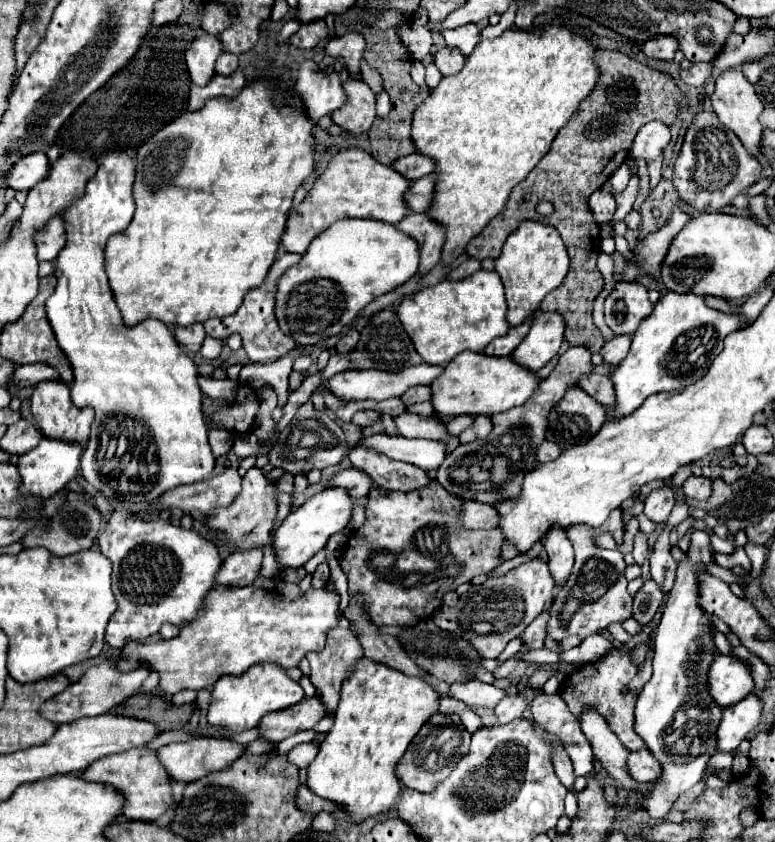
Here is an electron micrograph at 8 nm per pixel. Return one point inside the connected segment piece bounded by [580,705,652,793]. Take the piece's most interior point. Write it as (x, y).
(608, 750)

